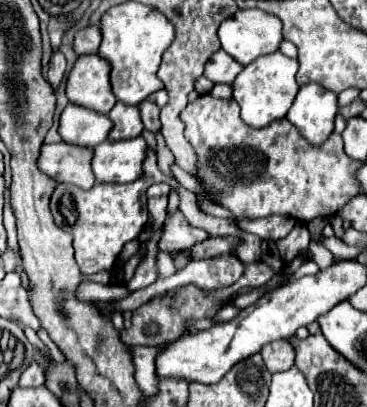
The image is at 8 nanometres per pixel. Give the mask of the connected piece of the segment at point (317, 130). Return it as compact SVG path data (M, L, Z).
M306 84L298 90L286 118L298 128L308 144L322 146L334 130L336 112L334 92L324 92L318 84Z

